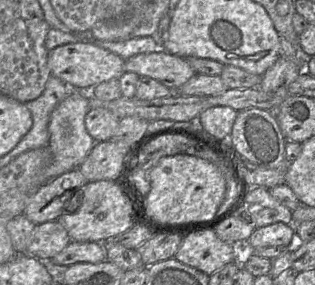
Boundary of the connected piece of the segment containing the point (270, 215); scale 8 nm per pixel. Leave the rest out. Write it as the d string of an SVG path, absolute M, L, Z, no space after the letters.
M254 186L245 190L233 215L257 229L276 222L292 224L292 213L267 188Z

